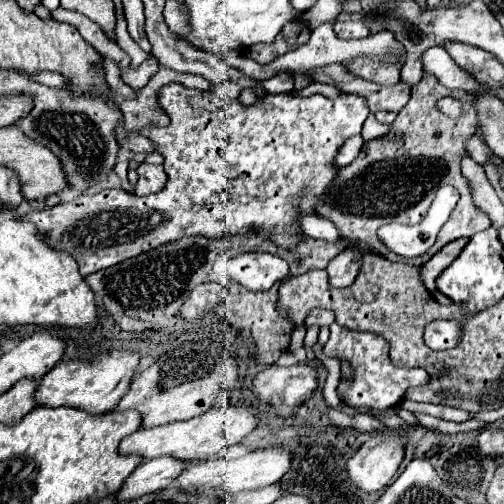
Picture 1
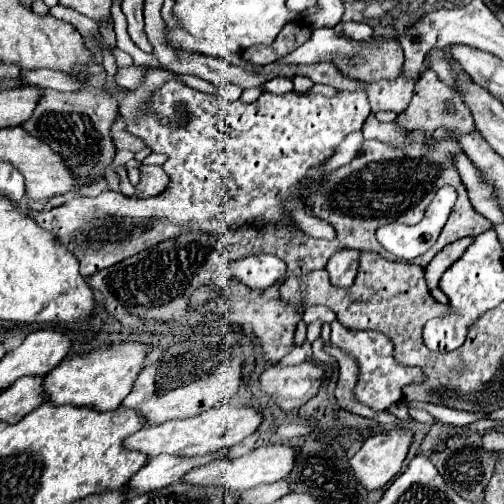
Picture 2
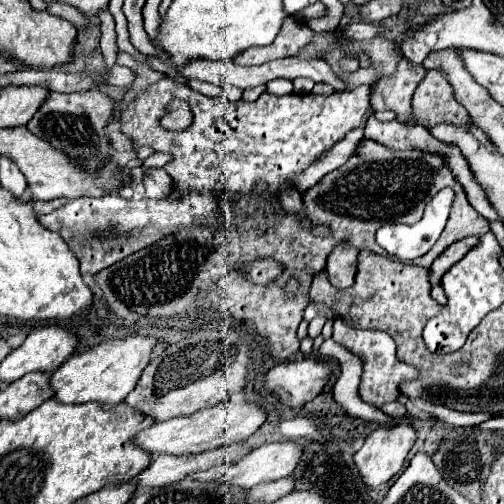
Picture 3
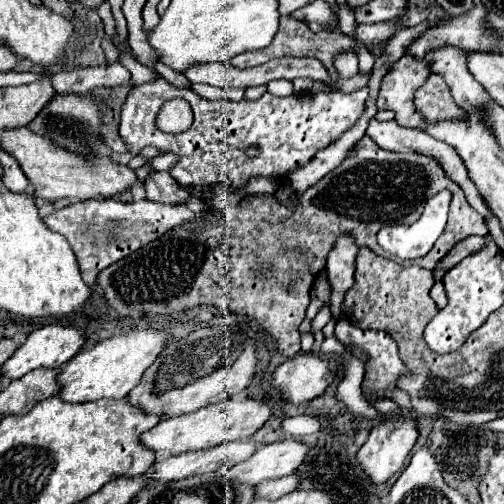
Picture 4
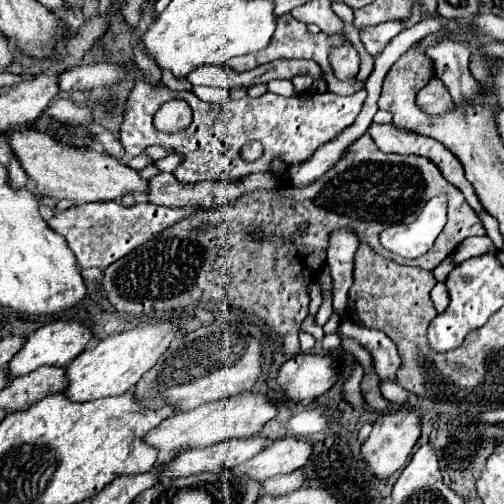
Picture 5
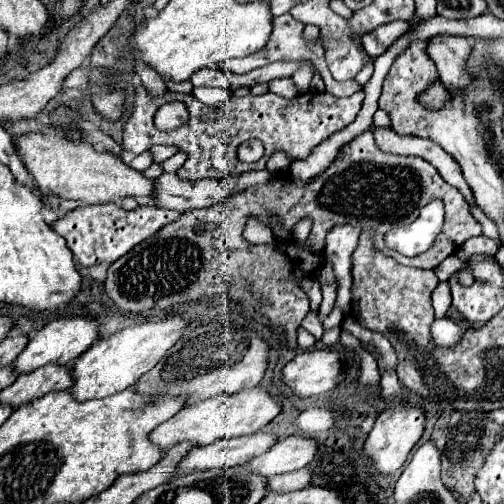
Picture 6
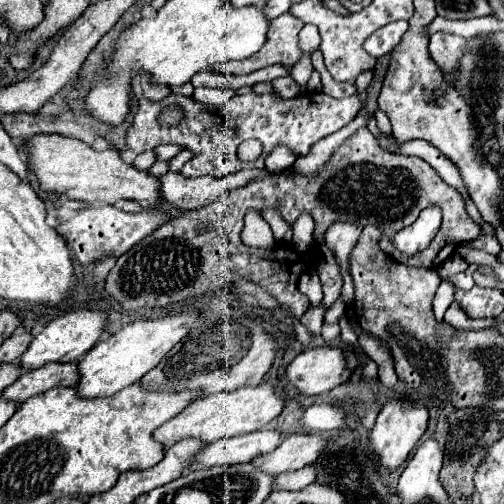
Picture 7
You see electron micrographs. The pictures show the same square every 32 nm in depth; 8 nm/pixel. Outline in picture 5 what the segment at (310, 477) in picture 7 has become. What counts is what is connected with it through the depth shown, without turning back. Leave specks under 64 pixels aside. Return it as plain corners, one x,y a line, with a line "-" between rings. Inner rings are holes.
296,470
292,474
286,474
286,476
276,476
276,478
268,478
264,480
260,486
262,486
262,496
284,496
288,492
294,492
294,490
300,490
302,488
302,482
304,482
304,472
302,470

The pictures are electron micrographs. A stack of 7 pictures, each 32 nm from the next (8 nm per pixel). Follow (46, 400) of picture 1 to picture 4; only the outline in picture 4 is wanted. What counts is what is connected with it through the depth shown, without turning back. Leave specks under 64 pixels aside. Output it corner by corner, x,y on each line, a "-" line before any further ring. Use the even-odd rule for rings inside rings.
134,330
122,336
114,336
98,342
96,346
76,354
68,360
58,376
58,396
64,402
90,402
90,400
122,400
128,392
140,382
144,370
156,360
162,346
166,342
166,334
154,330

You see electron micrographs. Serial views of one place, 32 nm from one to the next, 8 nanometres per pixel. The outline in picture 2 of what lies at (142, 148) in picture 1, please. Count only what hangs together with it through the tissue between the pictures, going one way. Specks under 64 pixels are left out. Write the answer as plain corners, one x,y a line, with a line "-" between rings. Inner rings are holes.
116,122
112,128
112,138
116,142
118,150
130,150
130,152
140,152
142,148
148,148
142,140
136,140
130,132
124,132
124,122

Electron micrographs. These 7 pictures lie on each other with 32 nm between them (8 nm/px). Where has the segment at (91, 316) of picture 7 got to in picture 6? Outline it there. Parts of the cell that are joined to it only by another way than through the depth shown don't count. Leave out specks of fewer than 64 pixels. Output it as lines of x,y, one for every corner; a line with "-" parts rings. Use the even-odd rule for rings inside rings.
60,316
52,322
48,322
42,330
34,332
26,344
26,348
18,354
18,358
12,362
14,372
18,374
28,374
40,366
46,364
60,364
68,366
72,364
94,340
98,338
98,322
94,318
84,318
84,316

